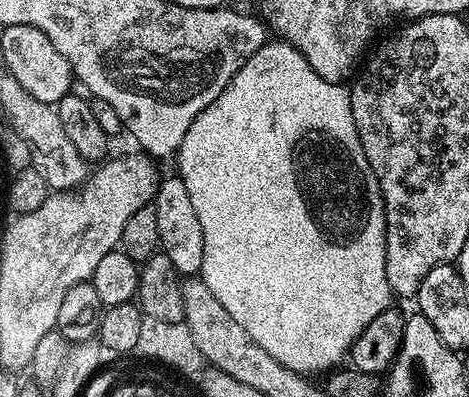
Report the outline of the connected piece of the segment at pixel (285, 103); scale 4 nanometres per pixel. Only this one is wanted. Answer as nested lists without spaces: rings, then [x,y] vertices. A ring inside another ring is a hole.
[[[270,40],[248,61],[241,63],[224,92],[220,92],[220,96],[216,96],[216,100],[212,100],[212,104],[208,104],[204,112],[192,120],[192,128],[184,132],[176,161],[177,177],[182,179],[184,188],[188,188],[188,197],[192,199],[192,208],[196,208],[200,229],[204,232],[202,281],[252,341],[264,348],[284,369],[305,376],[332,369],[345,354],[347,357],[351,353],[354,342],[372,324],[372,320],[391,309],[392,295],[386,271],[386,209],[382,189],[368,164],[368,156],[364,156],[364,148],[352,120],[350,91],[343,83],[321,78],[294,46],[281,40]]]

